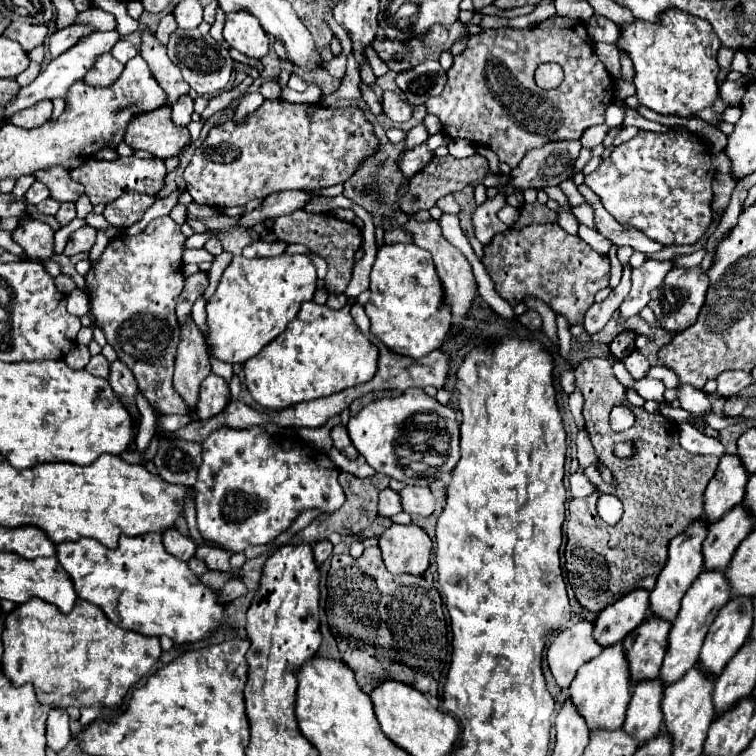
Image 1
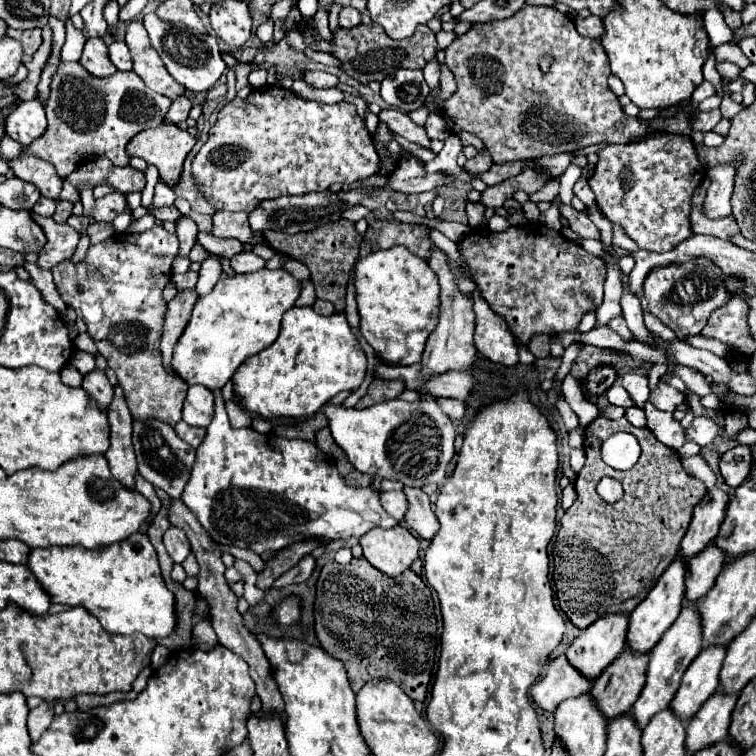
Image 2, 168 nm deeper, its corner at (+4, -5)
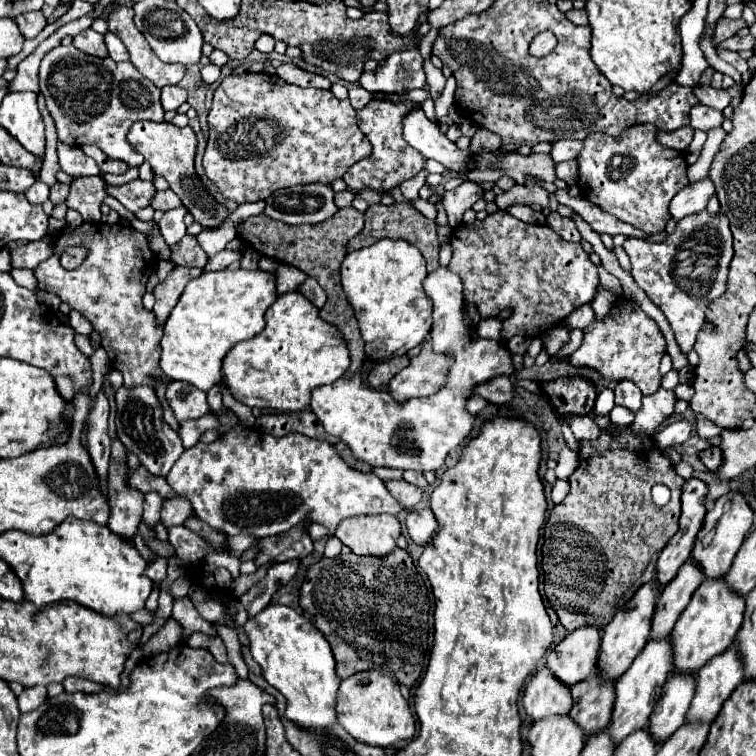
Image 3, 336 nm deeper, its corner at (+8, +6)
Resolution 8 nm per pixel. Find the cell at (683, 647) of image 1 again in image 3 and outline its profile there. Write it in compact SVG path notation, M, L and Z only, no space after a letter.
M669 637L663 641L649 641L643 651L635 657L633 665L617 679L615 683L615 703L613 703L613 715L609 725L609 735L613 745L619 745L627 735L645 729L649 725L649 715L655 707L655 701L659 699L659 693L673 671L673 653L669 651Z

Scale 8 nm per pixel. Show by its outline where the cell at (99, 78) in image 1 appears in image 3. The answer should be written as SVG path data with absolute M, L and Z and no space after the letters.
M85 29L79 35L73 37L73 45L93 57L107 57L107 47L105 47L105 39L103 35L99 35L93 29Z

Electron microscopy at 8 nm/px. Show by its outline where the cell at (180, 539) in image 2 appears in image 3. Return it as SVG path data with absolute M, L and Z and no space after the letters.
M177 495L171 499L163 499L163 507L161 507L161 521L165 527L173 527L173 525L183 525L183 521L187 517L191 517L193 507L189 503L187 497Z

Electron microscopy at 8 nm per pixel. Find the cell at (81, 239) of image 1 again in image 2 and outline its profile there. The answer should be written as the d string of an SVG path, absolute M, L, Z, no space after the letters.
M31 212L31 218L43 228L47 236L47 244L39 252L37 266L51 270L53 266L69 260L79 244L79 234L69 224L57 224L53 218L43 218L35 212Z

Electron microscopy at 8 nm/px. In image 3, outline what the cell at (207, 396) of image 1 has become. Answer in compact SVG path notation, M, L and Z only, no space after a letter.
M173 381L171 385L167 385L167 403L179 421L199 419L209 413L205 393L181 381Z

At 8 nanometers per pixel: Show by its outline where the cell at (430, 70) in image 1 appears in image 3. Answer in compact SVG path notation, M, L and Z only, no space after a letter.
M419 49L391 53L375 71L363 71L357 83L371 93L399 93L403 89L423 89L423 57Z

